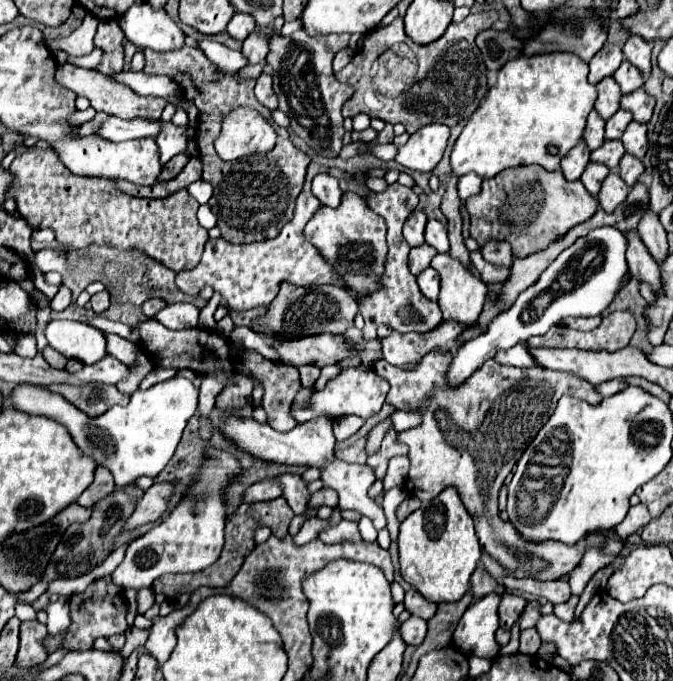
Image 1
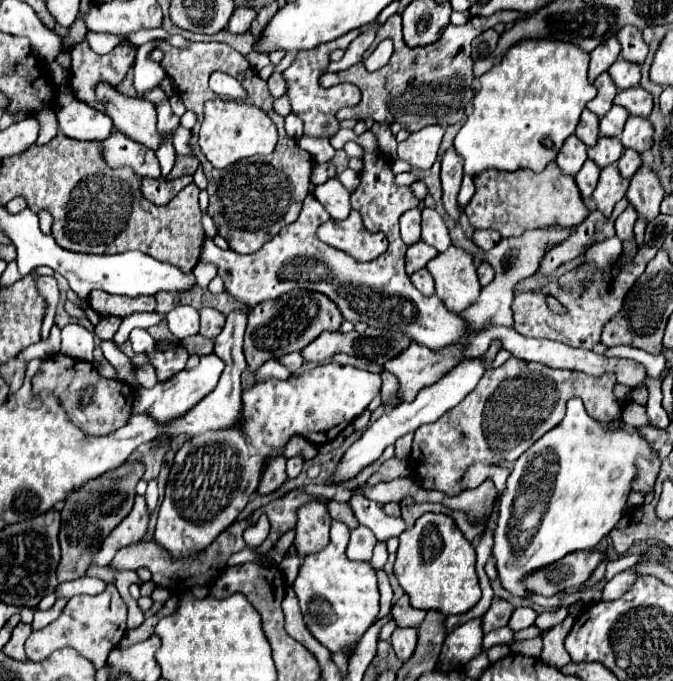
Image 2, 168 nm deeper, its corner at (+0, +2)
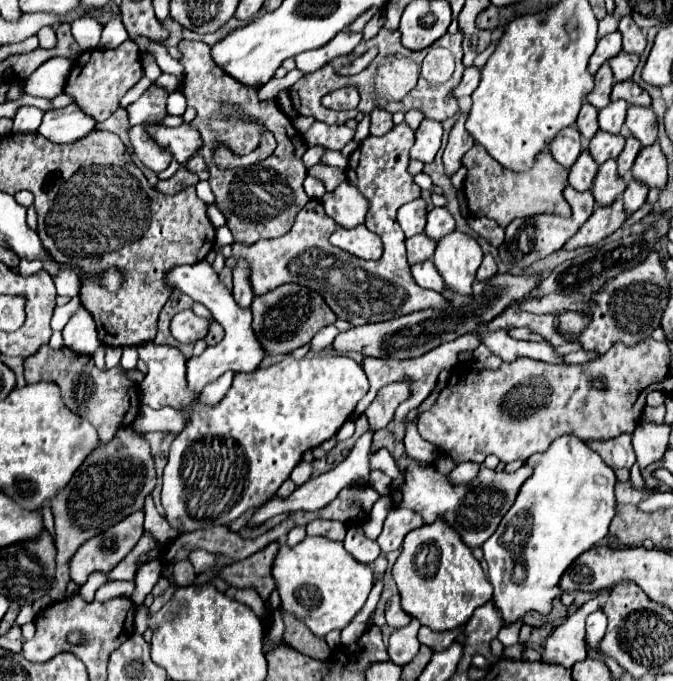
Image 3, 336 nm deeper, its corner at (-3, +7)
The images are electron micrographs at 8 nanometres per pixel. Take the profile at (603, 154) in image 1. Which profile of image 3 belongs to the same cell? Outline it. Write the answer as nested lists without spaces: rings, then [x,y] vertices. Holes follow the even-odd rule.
[[[599,130],[589,140],[589,154],[595,158],[597,164],[603,164],[609,158],[617,158],[623,148],[625,148],[625,136],[623,134],[609,134],[609,132]]]

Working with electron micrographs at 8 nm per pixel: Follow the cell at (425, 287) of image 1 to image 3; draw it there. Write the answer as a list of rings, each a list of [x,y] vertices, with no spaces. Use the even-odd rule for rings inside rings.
[[[425,260],[421,264],[413,264],[411,266],[411,272],[413,272],[413,278],[415,282],[421,286],[421,288],[431,288],[431,290],[445,290],[445,284],[443,284],[443,278],[441,274],[435,270],[433,262],[431,260]]]

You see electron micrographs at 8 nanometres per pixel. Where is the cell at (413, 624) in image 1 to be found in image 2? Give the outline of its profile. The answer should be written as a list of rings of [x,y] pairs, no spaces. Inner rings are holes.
[[[398,627],[398,629],[394,629],[394,633],[390,637],[392,649],[400,661],[406,661],[412,657],[412,653],[416,649],[416,641],[418,641],[418,631],[414,627],[404,627],[404,629]]]

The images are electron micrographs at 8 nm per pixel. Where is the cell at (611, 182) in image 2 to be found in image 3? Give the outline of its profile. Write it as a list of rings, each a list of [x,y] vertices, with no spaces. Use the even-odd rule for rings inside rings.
[[[607,160],[603,166],[599,166],[599,172],[595,176],[591,192],[593,192],[593,198],[595,198],[595,202],[599,206],[607,206],[617,196],[621,196],[625,188],[627,188],[627,184],[617,172],[617,162],[615,160]]]

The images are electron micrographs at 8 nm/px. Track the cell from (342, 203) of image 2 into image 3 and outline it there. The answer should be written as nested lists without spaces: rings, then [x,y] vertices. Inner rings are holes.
[[[349,182],[339,184],[333,192],[325,192],[321,202],[325,212],[343,228],[355,228],[365,220],[367,200],[363,200],[359,190]]]

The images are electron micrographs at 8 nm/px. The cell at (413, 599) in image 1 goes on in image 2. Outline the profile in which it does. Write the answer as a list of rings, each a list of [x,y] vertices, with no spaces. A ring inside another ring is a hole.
[[[404,595],[392,607],[392,621],[396,623],[396,627],[418,627],[422,623],[424,615],[426,615],[426,611],[412,609],[408,605],[408,597],[404,597]]]

